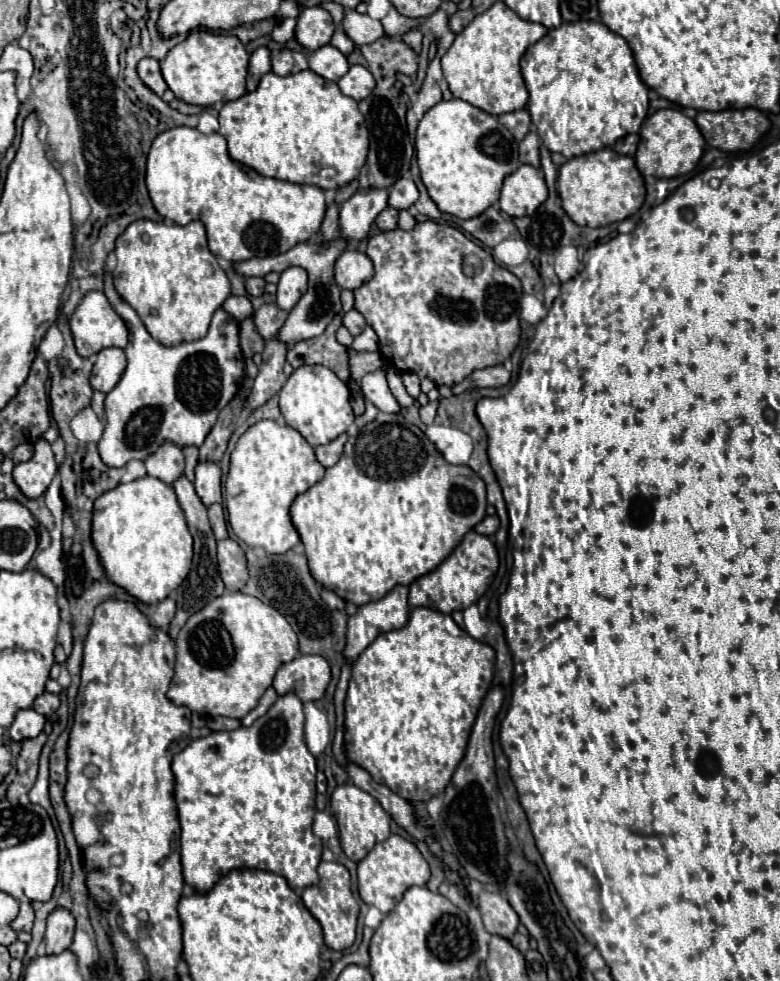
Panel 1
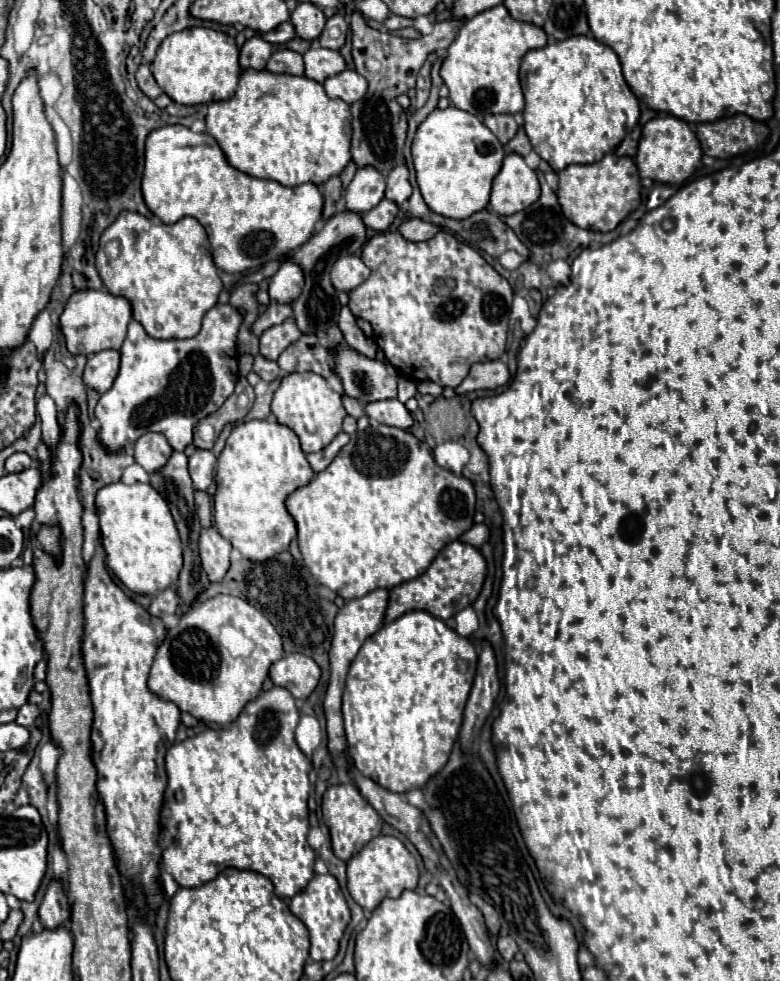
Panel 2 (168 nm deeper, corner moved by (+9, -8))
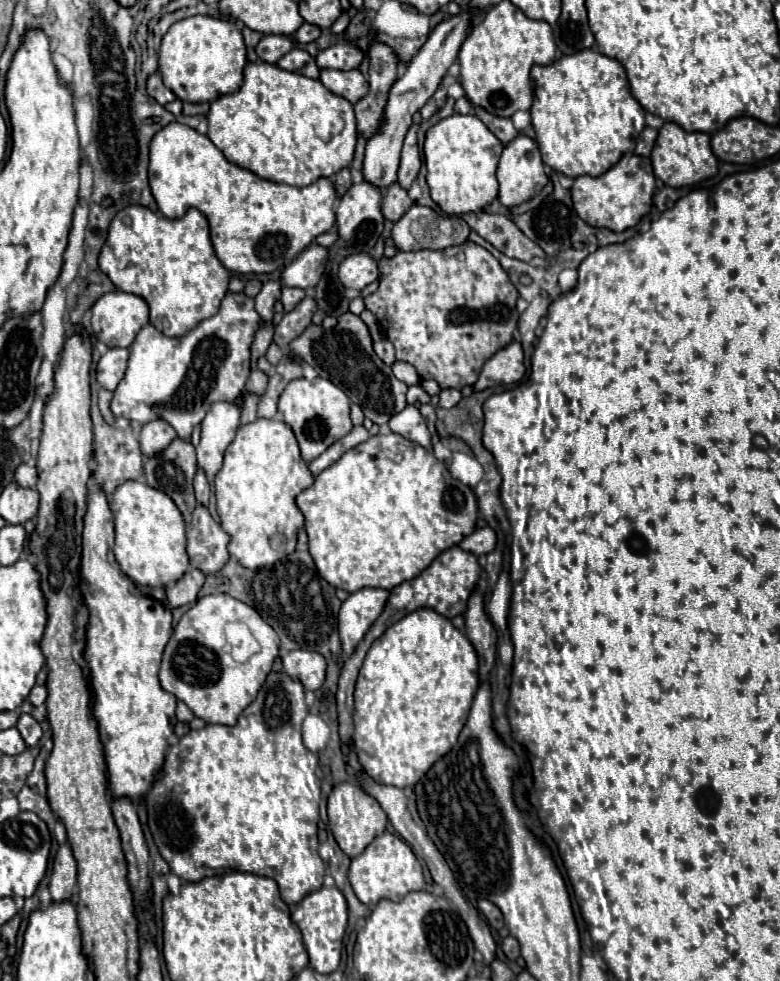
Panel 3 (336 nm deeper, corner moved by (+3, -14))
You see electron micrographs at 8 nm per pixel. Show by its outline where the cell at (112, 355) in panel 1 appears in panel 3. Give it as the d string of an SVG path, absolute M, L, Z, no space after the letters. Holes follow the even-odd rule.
M107 349L97 363L97 381L103 389L115 391L119 381L125 375L129 359L129 349Z

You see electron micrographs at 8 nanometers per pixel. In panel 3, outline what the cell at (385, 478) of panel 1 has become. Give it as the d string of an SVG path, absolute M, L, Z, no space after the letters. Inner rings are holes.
M375 435L347 451L339 461L315 477L315 483L301 491L297 507L305 515L309 553L319 575L347 593L365 587L391 591L393 587L421 575L433 559L449 547L459 545L475 531L477 497L471 487L453 479L445 463L437 461L425 447L397 435Z

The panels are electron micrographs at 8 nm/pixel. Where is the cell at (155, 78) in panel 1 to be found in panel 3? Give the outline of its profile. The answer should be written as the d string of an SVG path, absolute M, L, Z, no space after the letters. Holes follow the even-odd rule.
M159 71L153 73L153 75L149 75L149 79L147 79L147 93L149 93L155 101L159 101L161 105L171 103L171 101L177 99L177 97L173 95L173 91L169 91L169 89L163 85Z

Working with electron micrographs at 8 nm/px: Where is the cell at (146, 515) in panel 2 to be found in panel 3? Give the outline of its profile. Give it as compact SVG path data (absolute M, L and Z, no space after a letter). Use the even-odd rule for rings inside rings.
M127 481L115 489L109 507L115 519L113 553L121 571L135 585L153 589L167 587L189 571L185 521L175 503L171 503L163 491L147 487L145 483Z

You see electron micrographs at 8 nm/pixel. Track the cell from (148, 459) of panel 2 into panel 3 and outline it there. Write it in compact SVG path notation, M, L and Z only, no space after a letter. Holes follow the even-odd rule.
M163 419L147 423L147 427L141 429L141 437L139 437L141 453L151 457L151 455L163 451L175 437L177 435L175 435L173 427L167 427L167 423L163 423Z

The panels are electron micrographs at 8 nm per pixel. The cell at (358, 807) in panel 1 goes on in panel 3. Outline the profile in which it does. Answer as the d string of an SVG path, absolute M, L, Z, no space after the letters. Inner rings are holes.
M345 781L345 783L339 783L333 787L333 791L327 799L327 815L329 815L329 829L331 829L337 845L351 859L361 855L375 837L383 835L387 821L389 821L385 811L379 807L379 803L371 795L367 795L361 787L357 787L357 783L353 783L353 781Z

